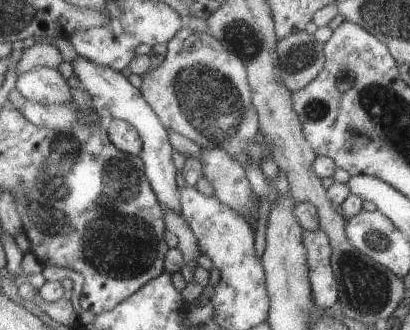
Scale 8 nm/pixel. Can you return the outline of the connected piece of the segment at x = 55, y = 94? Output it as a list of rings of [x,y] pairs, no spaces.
[[[35,67],[19,75],[17,89],[27,99],[44,105],[72,103],[73,89],[57,68]]]

